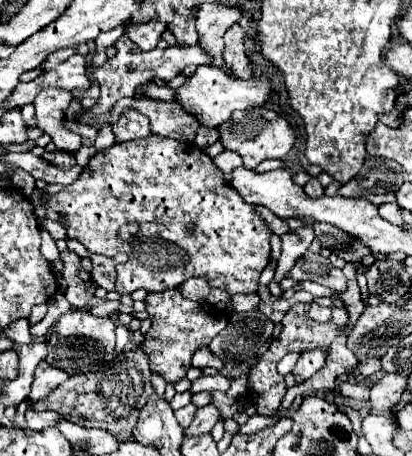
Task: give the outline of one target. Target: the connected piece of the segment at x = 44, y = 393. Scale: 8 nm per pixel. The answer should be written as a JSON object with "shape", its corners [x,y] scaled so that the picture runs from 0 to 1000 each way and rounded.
{"shape":[[[102,792],[92,800],[92,809],[87,809],[68,879],[102,879],[102,875],[112,875],[160,831],[165,831],[165,818],[150,818],[141,809],[121,809],[121,800],[112,800],[112,792]]]}

